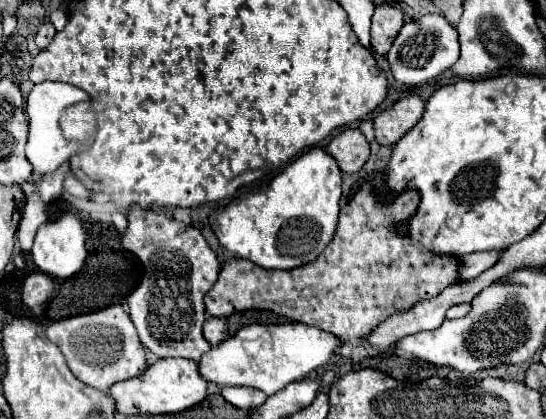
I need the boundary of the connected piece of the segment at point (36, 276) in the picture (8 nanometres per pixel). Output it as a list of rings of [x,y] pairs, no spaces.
[[[41,271],[31,273],[23,283],[23,301],[25,303],[29,303],[29,301],[49,301],[51,293],[53,293],[53,281]]]

